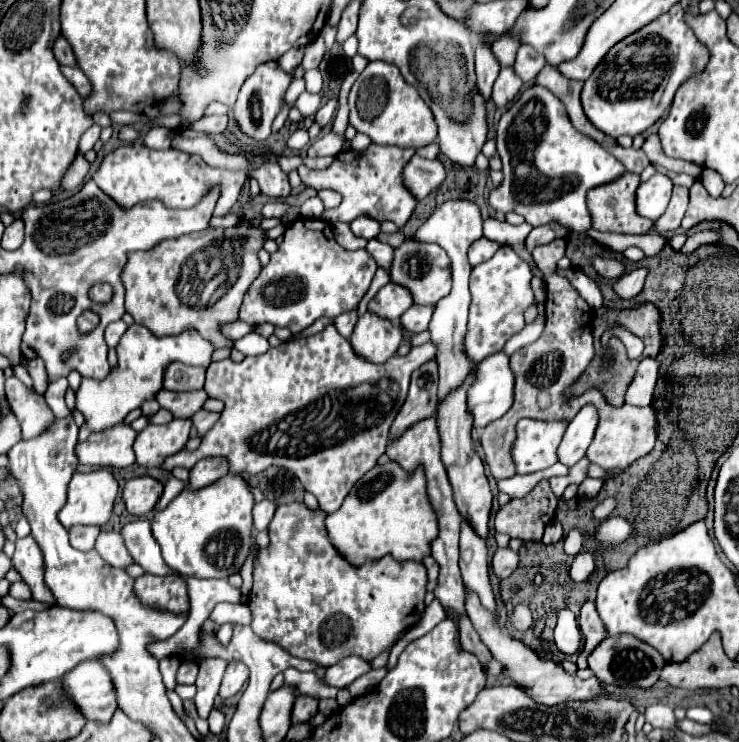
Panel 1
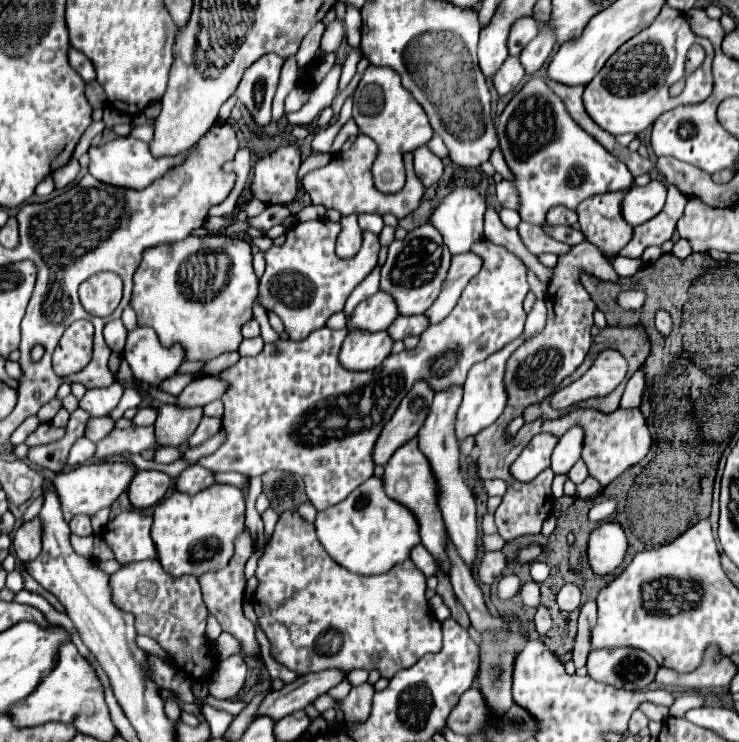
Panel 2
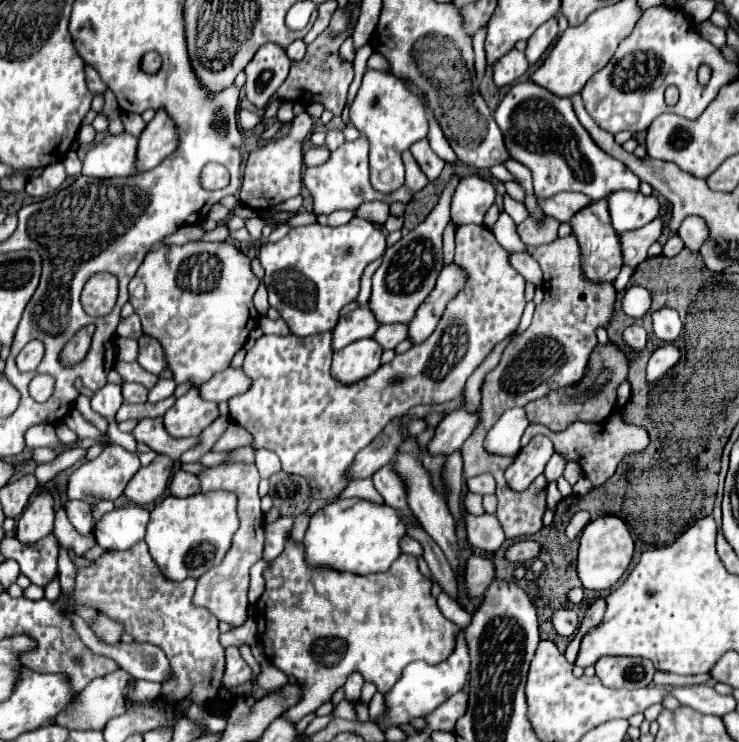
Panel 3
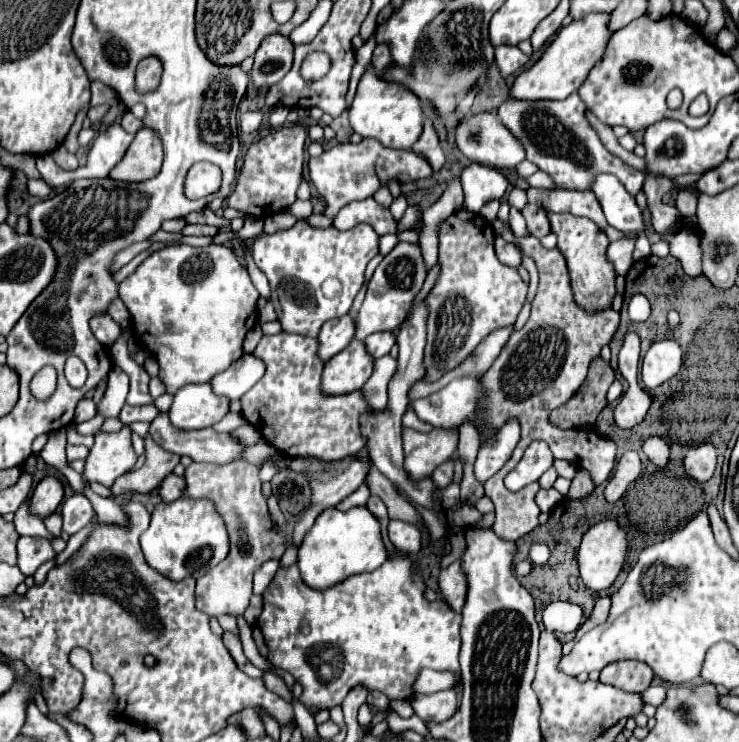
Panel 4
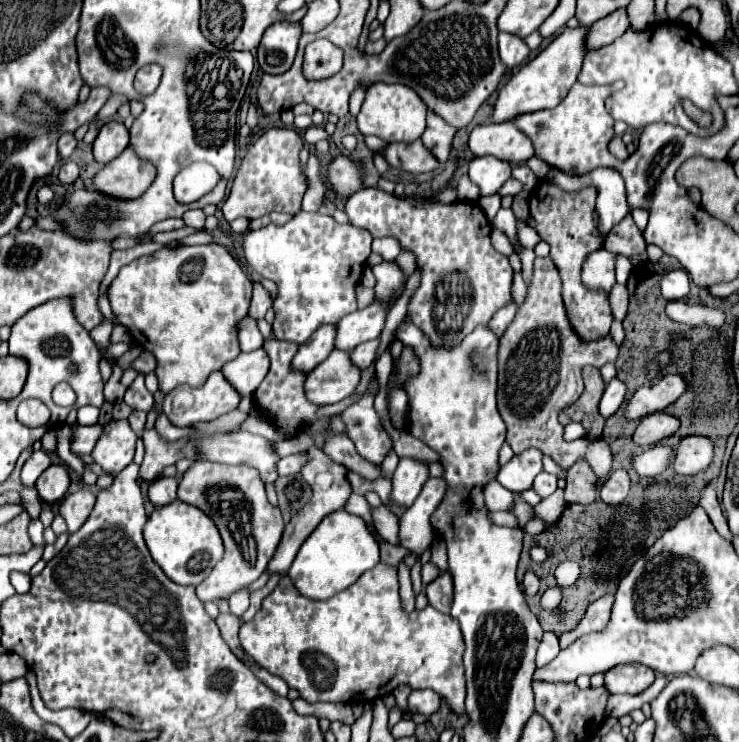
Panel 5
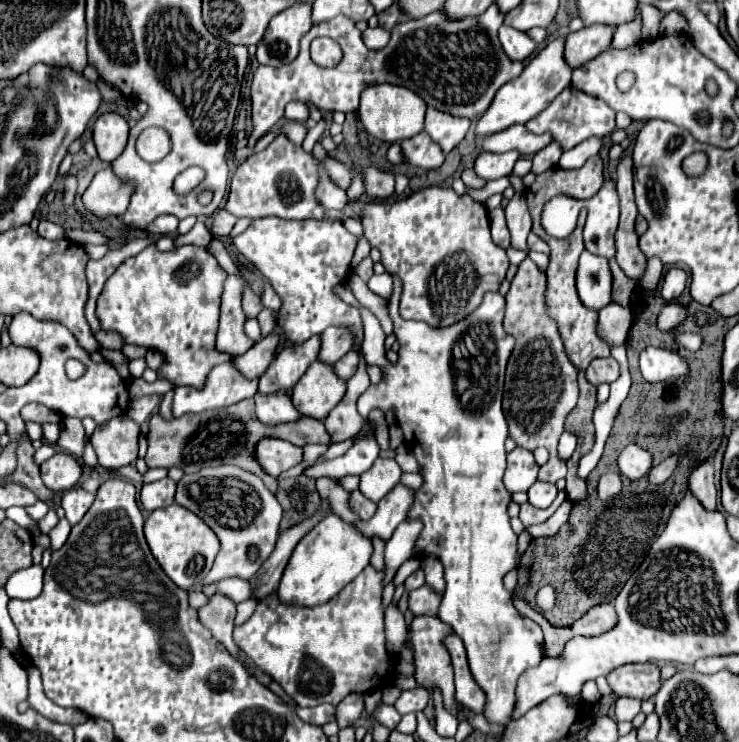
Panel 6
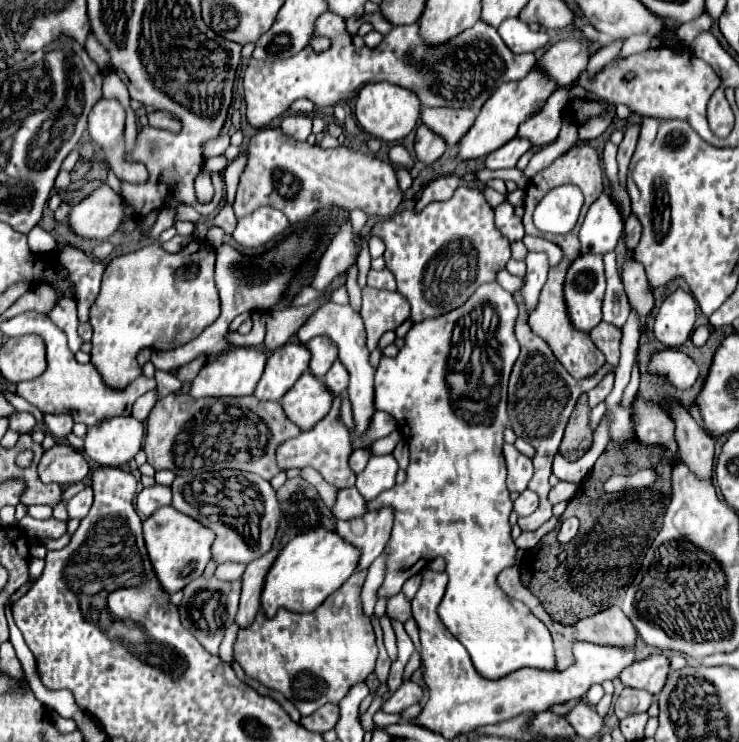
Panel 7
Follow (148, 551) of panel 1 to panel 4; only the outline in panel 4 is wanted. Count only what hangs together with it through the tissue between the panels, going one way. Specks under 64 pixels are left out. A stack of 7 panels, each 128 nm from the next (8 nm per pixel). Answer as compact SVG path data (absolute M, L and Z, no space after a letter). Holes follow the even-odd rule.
M84 479L86 484L86 496L88 500L92 502L96 514L98 514L98 520L106 526L122 526L122 528L130 528L130 522L126 518L126 512L120 508L120 504L116 500L110 500L110 498L100 498L98 494L94 494L88 486L88 481Z

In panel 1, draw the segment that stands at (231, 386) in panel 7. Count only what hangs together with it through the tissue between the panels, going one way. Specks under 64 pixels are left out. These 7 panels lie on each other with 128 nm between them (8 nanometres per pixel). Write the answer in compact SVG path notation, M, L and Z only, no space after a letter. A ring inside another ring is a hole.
M172 420L170 424L164 426L150 424L138 434L134 442L136 462L148 468L160 466L166 456L172 456L186 446L190 428L192 428L190 420Z

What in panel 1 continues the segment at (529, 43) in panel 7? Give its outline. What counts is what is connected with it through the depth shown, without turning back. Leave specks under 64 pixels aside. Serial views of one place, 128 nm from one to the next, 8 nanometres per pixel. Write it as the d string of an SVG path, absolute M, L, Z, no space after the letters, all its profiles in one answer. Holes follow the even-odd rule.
M504 68L504 70L500 70L500 74L494 82L492 102L496 104L496 108L504 108L506 104L510 104L516 98L520 88L522 88L522 80L514 74L512 68Z

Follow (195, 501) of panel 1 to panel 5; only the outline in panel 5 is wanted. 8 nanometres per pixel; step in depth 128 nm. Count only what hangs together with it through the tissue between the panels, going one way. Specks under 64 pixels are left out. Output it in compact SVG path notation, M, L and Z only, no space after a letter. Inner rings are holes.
M174 500L172 504L156 508L150 514L144 526L144 540L152 560L164 570L164 574L172 582L184 586L200 584L224 556L224 544L216 524L212 524L212 518L200 512L196 506L184 504L182 500Z

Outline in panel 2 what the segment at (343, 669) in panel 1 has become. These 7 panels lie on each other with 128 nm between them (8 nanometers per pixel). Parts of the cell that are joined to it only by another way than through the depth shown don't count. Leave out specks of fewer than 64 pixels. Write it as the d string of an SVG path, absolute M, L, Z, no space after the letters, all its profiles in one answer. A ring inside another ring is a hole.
M336 670L304 674L296 682L286 684L282 690L272 690L264 698L264 702L258 710L258 716L266 714L266 716L272 716L274 720L280 720L282 716L288 716L296 710L306 708L318 696L326 694L330 688L334 688L342 680L346 680L346 676L348 676L346 672L336 672Z

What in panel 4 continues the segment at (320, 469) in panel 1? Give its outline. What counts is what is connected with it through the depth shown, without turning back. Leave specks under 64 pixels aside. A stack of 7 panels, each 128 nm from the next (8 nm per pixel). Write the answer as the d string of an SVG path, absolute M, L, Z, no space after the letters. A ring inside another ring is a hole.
M466 210L454 212L440 228L440 264L442 276L428 294L428 344L424 352L424 382L436 382L446 372L460 366L466 356L494 330L516 322L528 286L516 268L504 266L494 252L494 226ZM280 332L276 336L262 336L260 344L256 346L254 356L266 364L266 374L262 380L240 398L242 402L242 416L272 444L280 454L288 458L306 458L306 460L320 460L320 462L338 462L350 454L356 454L364 448L364 436L360 432L360 418L372 412L372 406L364 398L362 390L354 390L352 394L328 396L320 388L324 362L316 356L318 340L300 334L286 334Z

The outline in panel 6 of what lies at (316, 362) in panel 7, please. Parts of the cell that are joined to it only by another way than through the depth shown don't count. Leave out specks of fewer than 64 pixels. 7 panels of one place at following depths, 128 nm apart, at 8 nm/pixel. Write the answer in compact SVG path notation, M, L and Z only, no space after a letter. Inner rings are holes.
M326 328L322 332L322 348L318 356L320 360L334 364L350 350L352 350L352 332L348 332L348 328Z

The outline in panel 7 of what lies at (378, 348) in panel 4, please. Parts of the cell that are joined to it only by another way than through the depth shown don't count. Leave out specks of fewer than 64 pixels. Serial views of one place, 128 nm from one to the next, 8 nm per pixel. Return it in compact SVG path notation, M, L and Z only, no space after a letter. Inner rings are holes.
M336 360L336 362L332 364L332 368L328 370L328 374L324 376L324 384L326 384L334 394L346 392L348 380L350 380L348 370L344 368L344 364L340 364L340 360Z

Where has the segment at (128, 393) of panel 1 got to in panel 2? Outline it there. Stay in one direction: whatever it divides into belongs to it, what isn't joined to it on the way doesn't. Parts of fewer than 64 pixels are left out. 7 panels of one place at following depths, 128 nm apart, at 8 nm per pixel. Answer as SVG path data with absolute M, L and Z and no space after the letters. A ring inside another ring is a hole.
M136 328L128 332L122 356L134 370L136 380L148 386L160 386L160 382L176 374L186 352L180 344L164 348L150 328ZM112 384L106 388L92 388L92 390L86 390L84 398L80 400L80 408L94 418L108 416L118 406L122 394L124 394L124 388L118 384ZM80 438L76 440L76 444L72 446L70 450L70 456L68 456L68 466L78 466L78 464L84 464L86 460L90 460L94 454L94 442L86 440L86 438Z

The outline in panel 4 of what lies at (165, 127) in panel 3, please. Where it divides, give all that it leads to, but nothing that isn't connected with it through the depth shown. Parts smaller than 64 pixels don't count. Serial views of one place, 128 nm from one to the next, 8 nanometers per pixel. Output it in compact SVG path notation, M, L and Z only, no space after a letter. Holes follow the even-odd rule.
M142 128L134 136L122 162L112 170L110 178L122 182L140 182L156 176L160 166L162 166L160 136L156 136L152 128Z

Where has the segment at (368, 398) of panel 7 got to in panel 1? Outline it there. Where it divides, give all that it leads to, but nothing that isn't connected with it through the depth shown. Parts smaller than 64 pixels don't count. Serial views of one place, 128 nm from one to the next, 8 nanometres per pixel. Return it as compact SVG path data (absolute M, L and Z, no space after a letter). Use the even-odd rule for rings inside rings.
M312 218L294 220L284 232L284 242L270 256L270 262L262 268L260 276L250 284L240 308L240 320L252 326L270 322L298 334L318 318L334 320L340 314L354 310L368 292L376 268L376 262L366 250L344 250L334 240L328 222Z

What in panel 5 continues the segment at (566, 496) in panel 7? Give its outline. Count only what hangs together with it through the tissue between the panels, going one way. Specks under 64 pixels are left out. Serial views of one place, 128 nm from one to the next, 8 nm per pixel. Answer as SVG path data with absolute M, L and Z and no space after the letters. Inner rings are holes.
M540 472L540 474L536 476L532 488L538 492L538 496L548 498L548 496L556 490L556 476L554 476L554 474L548 474L548 472Z

